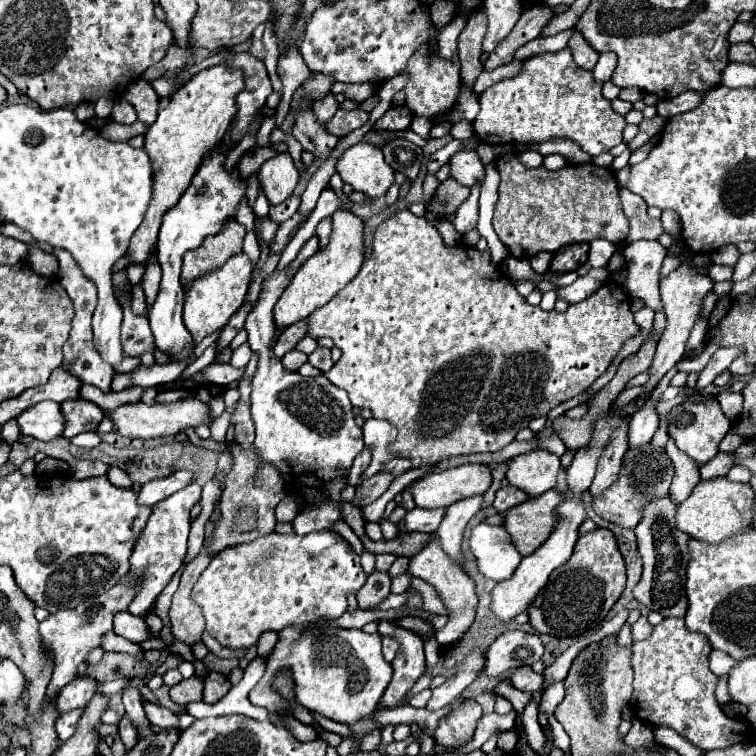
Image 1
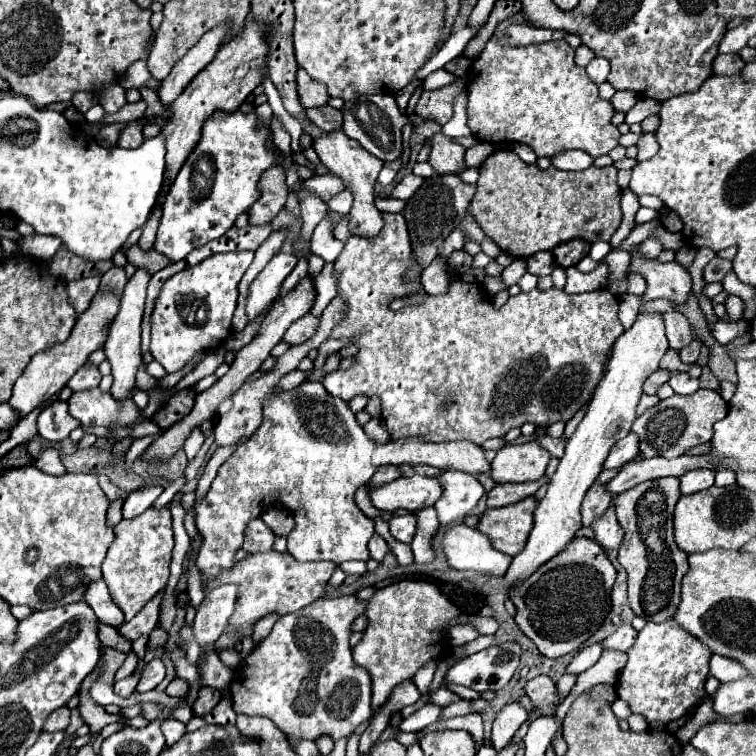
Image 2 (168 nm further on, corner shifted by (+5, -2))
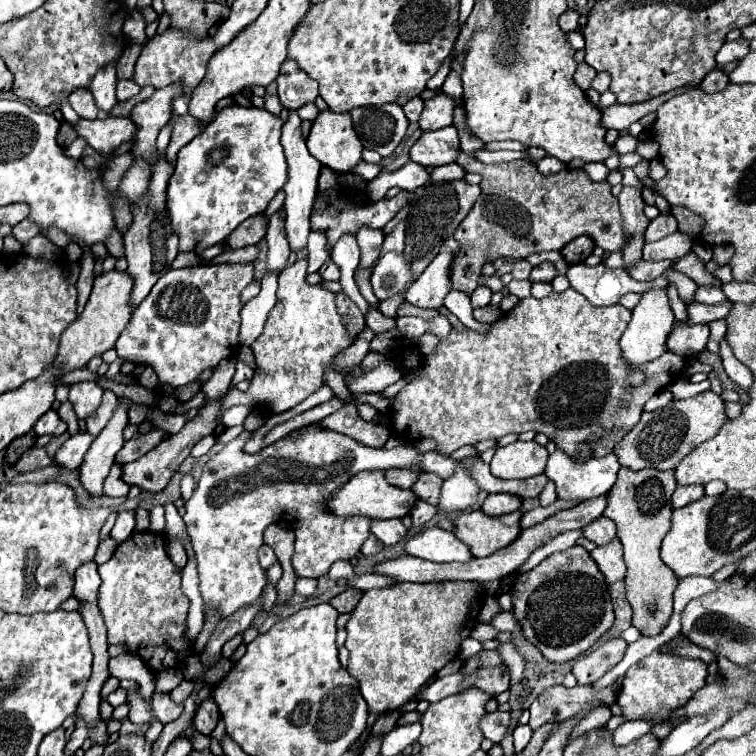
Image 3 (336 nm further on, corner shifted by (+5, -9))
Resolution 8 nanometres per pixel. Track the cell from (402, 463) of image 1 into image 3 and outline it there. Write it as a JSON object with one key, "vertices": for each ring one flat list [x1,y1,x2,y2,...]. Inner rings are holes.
{"vertices":[[424,472,420,474,420,478,416,480,416,484,412,486,412,492,426,500,428,504,438,504,438,496,440,496,440,488,442,488,442,478,440,476,434,476,430,472]]}

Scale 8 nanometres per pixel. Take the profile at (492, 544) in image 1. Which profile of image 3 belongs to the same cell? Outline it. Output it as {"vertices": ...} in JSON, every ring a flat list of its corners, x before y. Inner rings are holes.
{"vertices":[[438,526,416,532,412,538,404,540,404,552,430,562,468,562,472,558,466,544,462,544,450,530]]}

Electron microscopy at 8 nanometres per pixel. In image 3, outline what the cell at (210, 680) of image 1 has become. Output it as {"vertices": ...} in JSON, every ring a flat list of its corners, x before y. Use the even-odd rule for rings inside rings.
{"vertices":[[206,698,206,700,202,702,202,706,196,710,194,726,196,726,196,730,198,730,200,734,210,736,212,730,216,728,216,724,218,724,218,718,220,718,218,706,212,702,212,698]]}

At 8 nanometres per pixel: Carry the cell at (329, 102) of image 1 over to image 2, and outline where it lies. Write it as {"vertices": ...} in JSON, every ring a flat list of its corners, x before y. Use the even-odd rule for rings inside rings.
{"vertices":[[298,69,296,81,298,81,300,101,306,109,308,107,322,107,322,105,328,103,330,95,326,91,326,85,322,85,322,83,314,81,312,77,308,77,308,73,304,73,304,69]]}

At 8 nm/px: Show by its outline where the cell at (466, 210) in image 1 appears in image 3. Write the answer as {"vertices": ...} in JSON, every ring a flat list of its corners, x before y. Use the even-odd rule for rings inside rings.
{"vertices":[[440,252,430,266,416,278,416,282,408,288,404,300,420,306,420,308,434,308,438,310,446,298,446,294,452,290,450,286,450,264,452,264,450,252]]}

